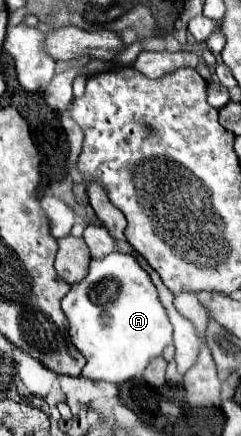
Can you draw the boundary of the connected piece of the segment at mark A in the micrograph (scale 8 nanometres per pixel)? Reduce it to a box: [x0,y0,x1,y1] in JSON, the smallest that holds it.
[61,252,173,384]

